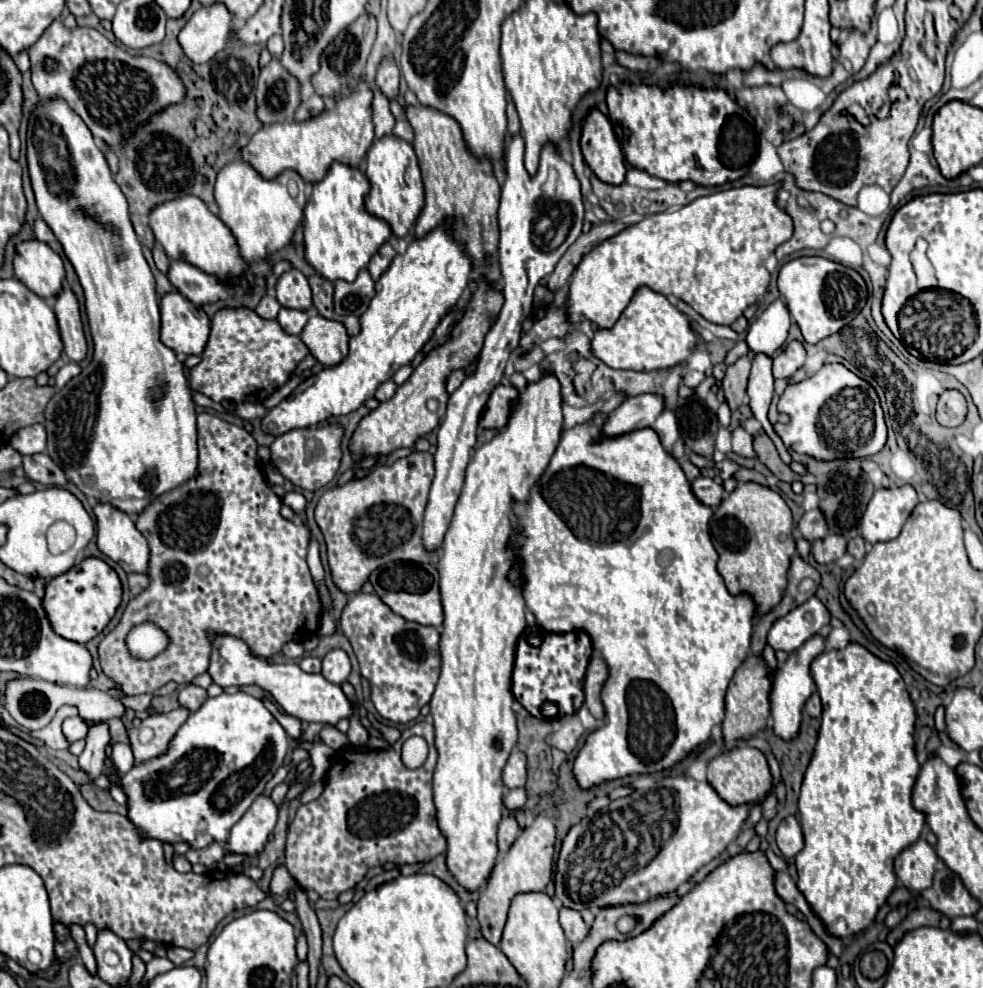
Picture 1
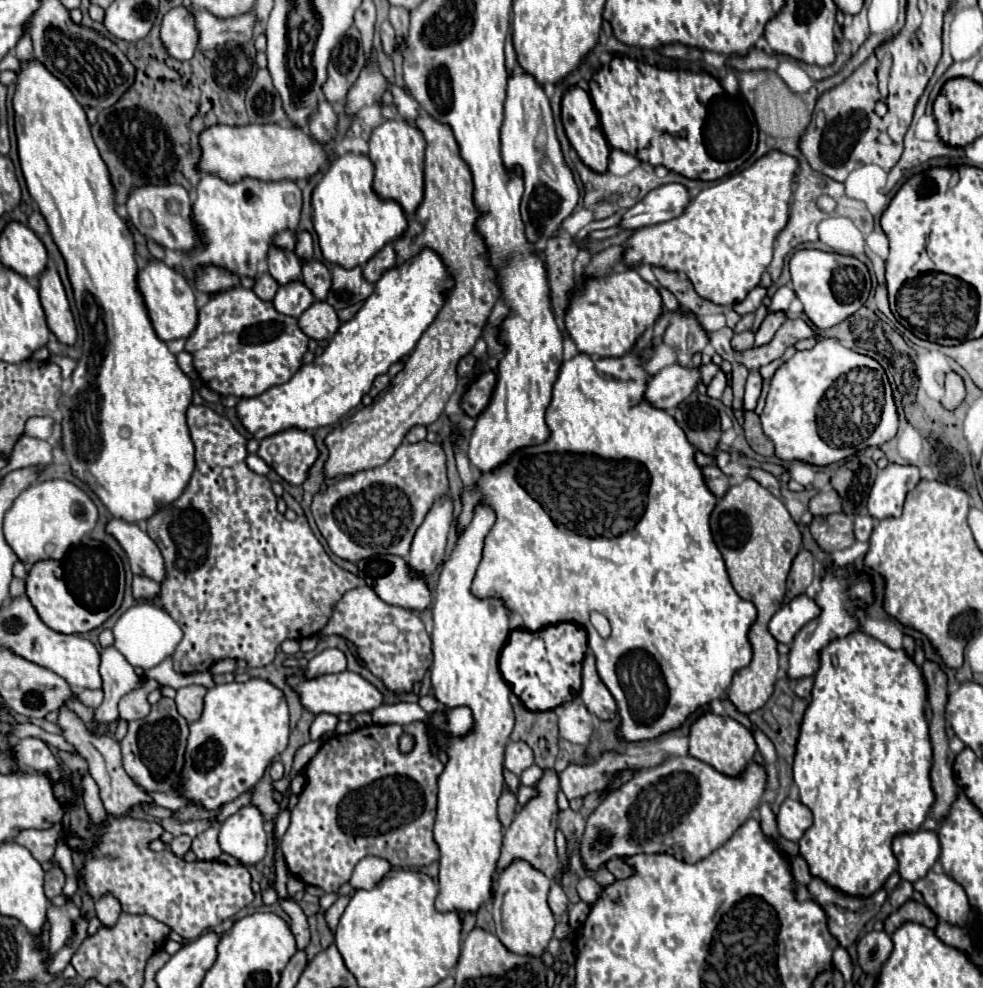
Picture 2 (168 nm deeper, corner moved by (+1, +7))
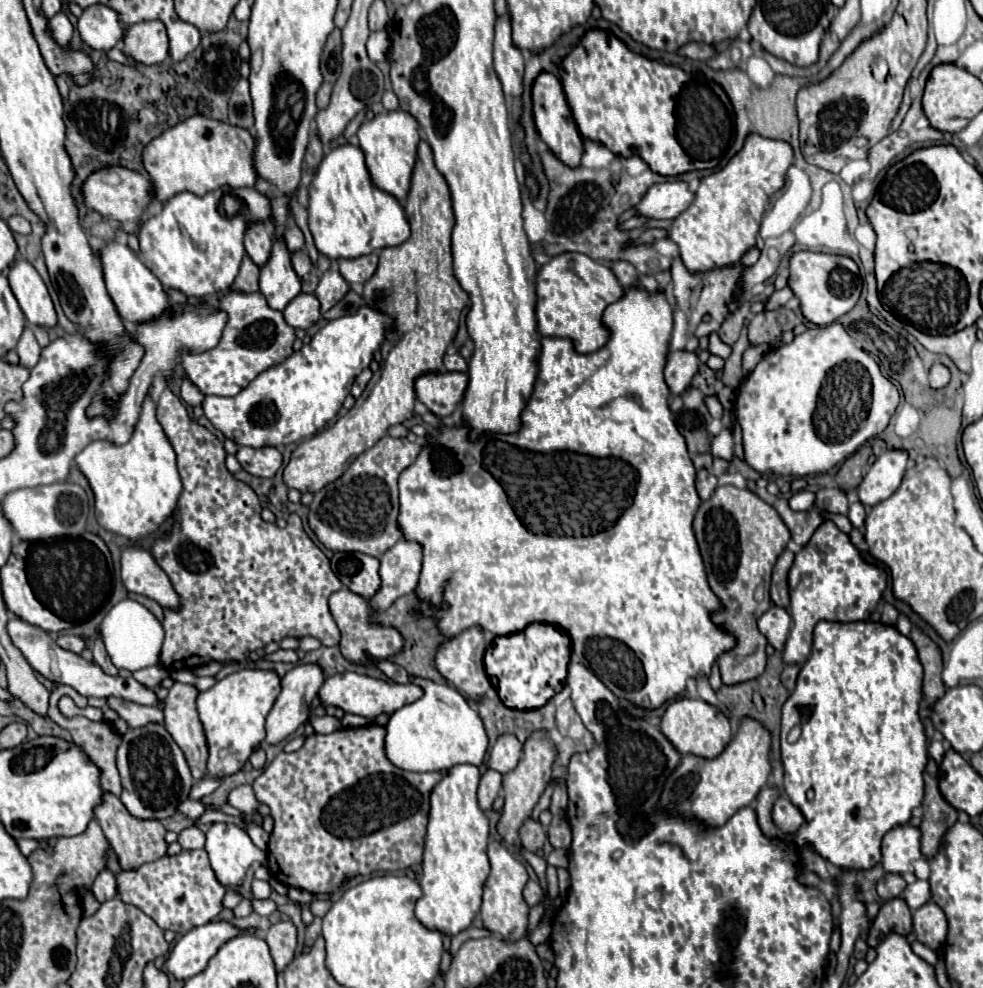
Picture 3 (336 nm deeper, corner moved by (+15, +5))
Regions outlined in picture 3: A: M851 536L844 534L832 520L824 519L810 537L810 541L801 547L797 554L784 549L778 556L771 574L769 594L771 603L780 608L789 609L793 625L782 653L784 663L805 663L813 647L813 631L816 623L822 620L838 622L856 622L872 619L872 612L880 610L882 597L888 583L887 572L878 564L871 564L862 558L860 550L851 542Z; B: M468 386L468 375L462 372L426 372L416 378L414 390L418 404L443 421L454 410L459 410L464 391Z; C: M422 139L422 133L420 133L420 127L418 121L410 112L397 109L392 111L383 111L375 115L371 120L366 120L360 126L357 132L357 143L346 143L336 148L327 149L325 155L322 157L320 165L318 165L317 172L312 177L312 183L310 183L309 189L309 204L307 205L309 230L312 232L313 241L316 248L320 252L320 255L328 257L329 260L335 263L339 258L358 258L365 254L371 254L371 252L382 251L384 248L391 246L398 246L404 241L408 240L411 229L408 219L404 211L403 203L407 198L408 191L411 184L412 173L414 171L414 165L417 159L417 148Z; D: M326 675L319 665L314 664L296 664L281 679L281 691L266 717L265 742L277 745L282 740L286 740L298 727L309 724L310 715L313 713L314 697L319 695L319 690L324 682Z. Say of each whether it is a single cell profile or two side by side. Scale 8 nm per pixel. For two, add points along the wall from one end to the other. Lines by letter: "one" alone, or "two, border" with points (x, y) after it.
A: two, border (795, 554), (787, 573), (789, 608)
B: one
C: two, border (357, 142), (363, 152), (364, 162), (371, 180), (378, 187), (391, 193), (403, 202)
D: one

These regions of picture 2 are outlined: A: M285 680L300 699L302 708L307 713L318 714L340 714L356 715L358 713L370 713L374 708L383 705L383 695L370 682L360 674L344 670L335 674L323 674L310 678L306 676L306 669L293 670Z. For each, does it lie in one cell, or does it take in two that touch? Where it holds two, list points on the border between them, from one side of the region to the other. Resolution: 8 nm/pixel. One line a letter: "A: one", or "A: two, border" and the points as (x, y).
A: one

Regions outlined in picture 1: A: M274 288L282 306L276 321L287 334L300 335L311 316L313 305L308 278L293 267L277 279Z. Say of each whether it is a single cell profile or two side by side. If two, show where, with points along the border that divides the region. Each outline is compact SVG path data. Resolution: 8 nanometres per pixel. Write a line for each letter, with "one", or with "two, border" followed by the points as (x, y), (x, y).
A: two, border (282, 307), (287, 306), (309, 311)

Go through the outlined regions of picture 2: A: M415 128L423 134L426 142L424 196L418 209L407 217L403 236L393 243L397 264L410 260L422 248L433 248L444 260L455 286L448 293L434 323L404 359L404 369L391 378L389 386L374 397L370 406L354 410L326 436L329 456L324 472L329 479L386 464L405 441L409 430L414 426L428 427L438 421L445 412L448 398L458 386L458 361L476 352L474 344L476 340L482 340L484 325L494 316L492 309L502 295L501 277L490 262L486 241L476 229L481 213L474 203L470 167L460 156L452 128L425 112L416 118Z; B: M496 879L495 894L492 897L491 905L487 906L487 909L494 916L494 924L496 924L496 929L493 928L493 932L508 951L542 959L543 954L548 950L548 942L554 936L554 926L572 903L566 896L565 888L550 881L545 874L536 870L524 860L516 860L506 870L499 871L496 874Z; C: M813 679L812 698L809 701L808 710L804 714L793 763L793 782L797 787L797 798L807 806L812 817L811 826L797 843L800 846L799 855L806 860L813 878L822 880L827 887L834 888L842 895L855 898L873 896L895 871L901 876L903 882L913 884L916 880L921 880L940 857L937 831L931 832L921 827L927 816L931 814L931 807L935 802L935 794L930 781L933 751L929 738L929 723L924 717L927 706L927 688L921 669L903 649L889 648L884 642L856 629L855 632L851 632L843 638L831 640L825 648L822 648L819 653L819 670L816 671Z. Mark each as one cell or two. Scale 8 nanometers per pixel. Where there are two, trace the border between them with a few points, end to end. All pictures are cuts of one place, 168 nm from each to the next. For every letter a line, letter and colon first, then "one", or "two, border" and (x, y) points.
A: one
B: two, border (554, 882), (549, 888), (547, 904), (552, 915), (557, 920)
C: two, border (920, 828), (910, 833), (901, 833), (892, 841), (891, 850), (897, 864), (897, 870)

